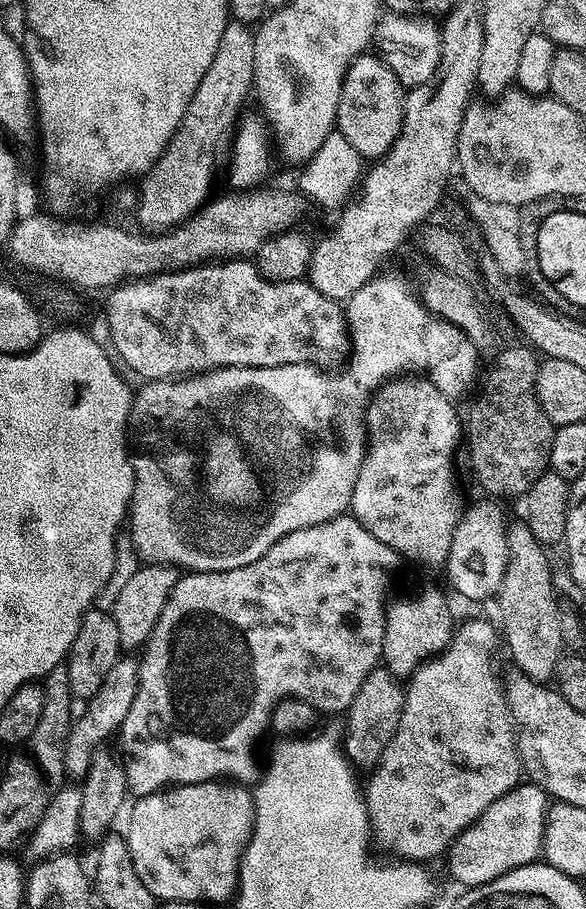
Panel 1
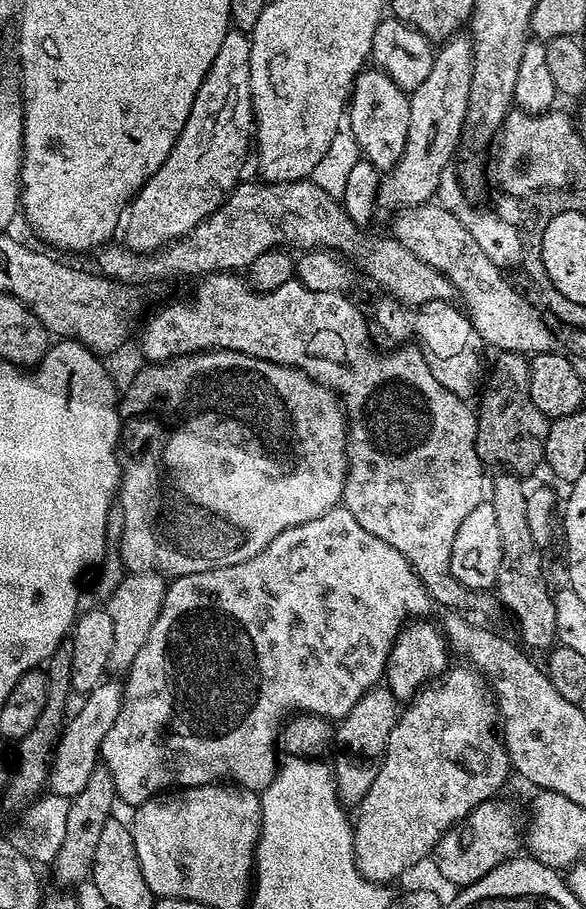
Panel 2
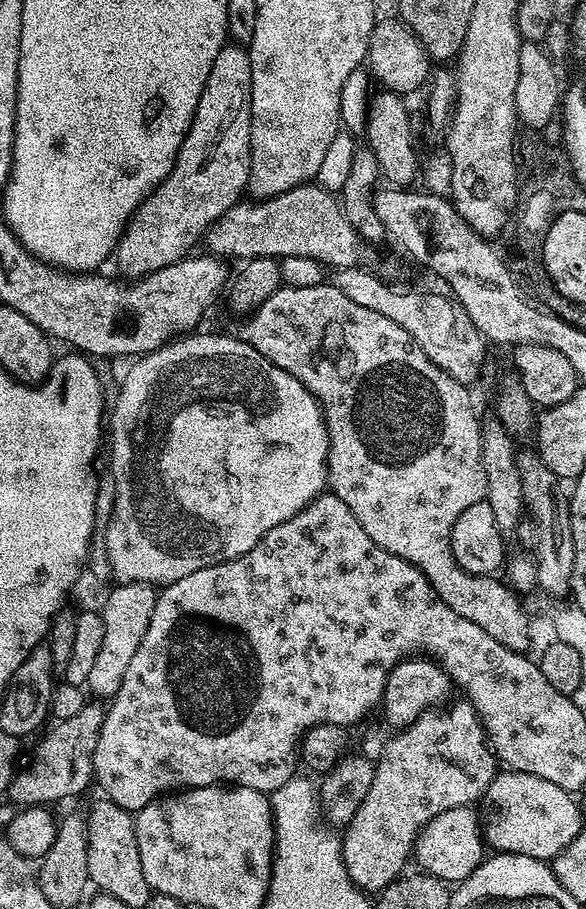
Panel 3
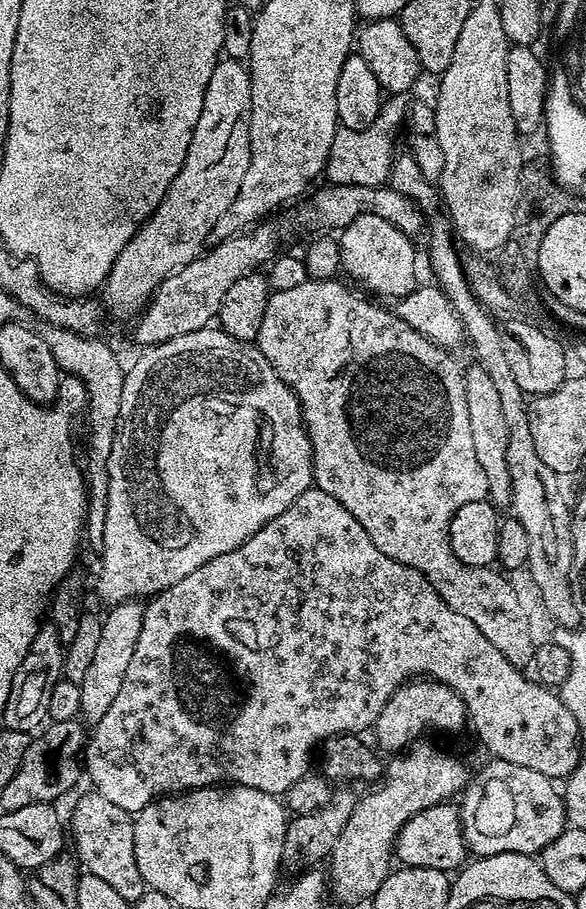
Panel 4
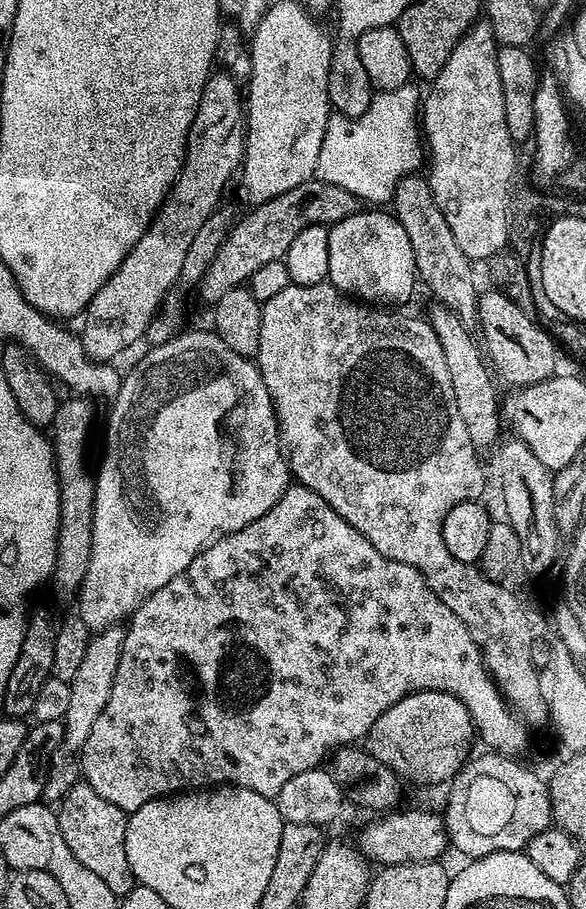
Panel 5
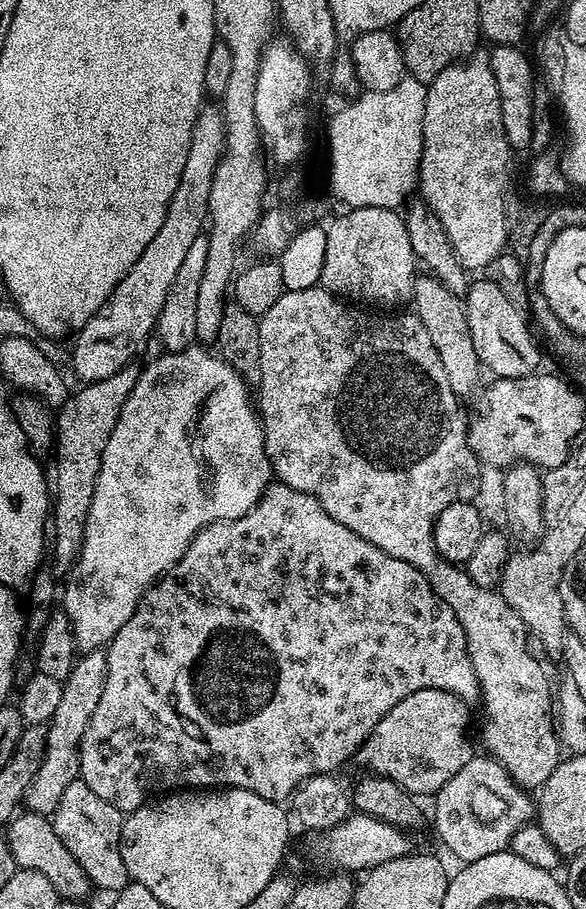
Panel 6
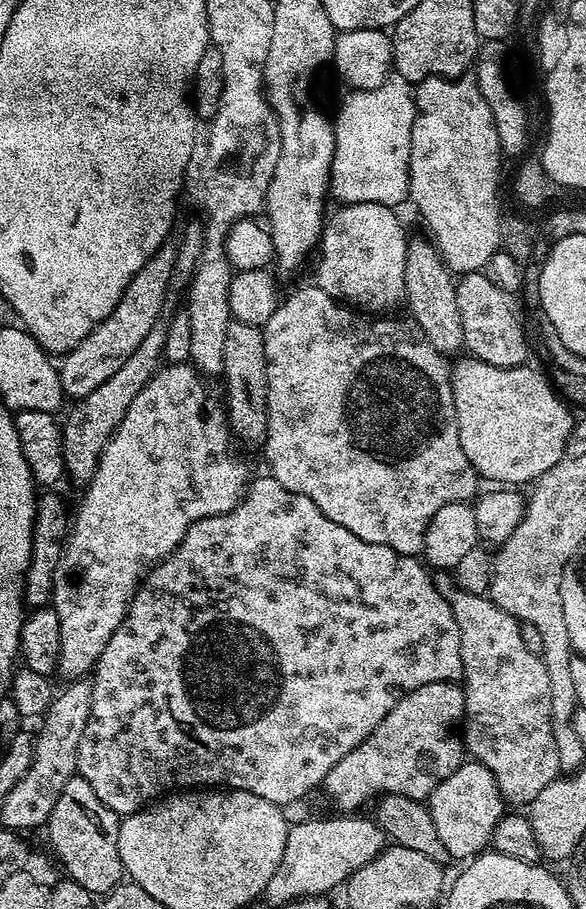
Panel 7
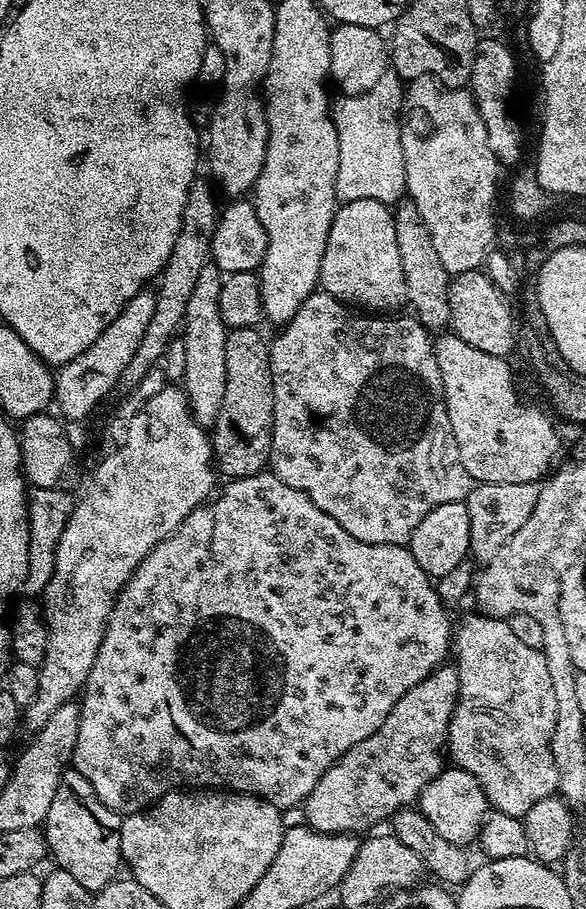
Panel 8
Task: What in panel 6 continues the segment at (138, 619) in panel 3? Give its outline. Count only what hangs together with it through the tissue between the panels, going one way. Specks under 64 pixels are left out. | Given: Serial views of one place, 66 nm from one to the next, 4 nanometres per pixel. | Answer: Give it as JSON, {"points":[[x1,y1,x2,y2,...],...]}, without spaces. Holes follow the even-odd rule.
{"points":[[103,651,83,653,70,670,70,674,62,682,62,699,54,709,54,718,46,727,46,750,42,758,42,766,38,766,38,774,34,774,34,782,26,790,23,803,27,811,36,812,39,816,51,817,56,811,58,801,70,782,80,779,80,743,82,734,86,734,86,726,90,722,90,714,94,714,98,702,102,698,102,686,106,684,107,655]]}

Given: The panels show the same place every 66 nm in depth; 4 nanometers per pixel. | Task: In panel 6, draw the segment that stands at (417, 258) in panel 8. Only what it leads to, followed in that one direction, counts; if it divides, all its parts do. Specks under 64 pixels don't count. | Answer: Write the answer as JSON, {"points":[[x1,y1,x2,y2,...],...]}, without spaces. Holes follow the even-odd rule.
{"points":[[420,274,413,282,411,306,414,315,426,326,426,334,430,334,430,342,434,342,434,350,438,350,438,359,446,366,446,378,450,378,450,390,454,390,457,398,472,396,481,387,480,372,482,365,474,350,474,341,470,338,470,322,466,322,464,302,455,296,442,282,438,282,431,274]]}

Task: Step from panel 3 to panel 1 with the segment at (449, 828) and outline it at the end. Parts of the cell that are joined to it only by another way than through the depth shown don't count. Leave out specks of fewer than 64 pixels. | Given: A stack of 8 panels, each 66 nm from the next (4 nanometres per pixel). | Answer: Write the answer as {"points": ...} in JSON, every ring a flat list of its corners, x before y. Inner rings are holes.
{"points":[[521,782,511,788,498,802,494,802,487,808,476,821,452,843,452,847,446,853,448,860,448,872,461,884,461,889,477,888,486,882,494,882,502,874,514,870,518,866,537,863,541,859,544,850,544,831,548,821,550,797,548,793,531,782]]}

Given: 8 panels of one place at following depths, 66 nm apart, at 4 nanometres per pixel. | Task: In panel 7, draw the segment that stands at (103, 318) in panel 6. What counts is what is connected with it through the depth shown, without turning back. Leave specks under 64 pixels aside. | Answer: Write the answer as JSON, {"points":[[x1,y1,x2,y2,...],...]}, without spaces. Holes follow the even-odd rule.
{"points":[[164,243,144,263,142,270,134,274,115,310,94,330,90,330,90,334,86,334,86,338,82,338,76,348,63,353,58,367,65,397,79,398,90,394,90,390,98,390,98,386,102,386,102,382,106,382,106,378,110,378,110,374,114,374,114,370,118,370,118,366,122,366,122,362,126,362,134,350,138,350,142,338,146,338,146,334,150,334,152,327,161,319,164,291,169,291,172,282,175,257,175,247,171,243]]}

